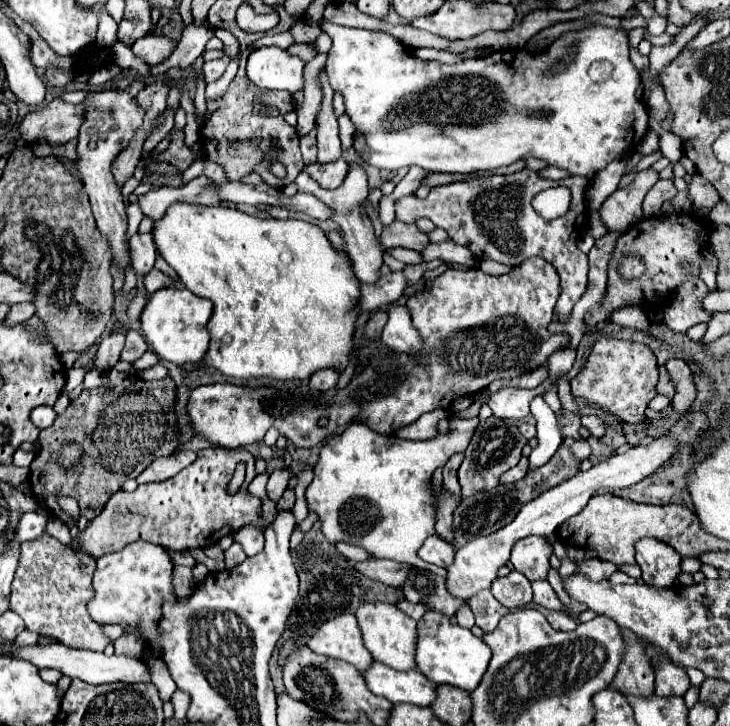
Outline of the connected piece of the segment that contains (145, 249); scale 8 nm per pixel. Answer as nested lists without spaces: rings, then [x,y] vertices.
[[[134,234],[130,238],[130,258],[138,276],[138,288],[142,286],[142,276],[154,268],[156,248],[150,234]]]

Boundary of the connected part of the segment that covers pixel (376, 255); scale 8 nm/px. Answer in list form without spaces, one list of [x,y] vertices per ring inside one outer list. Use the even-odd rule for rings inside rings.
[[[350,162],[348,174],[342,182],[342,186],[338,186],[336,190],[325,190],[319,186],[317,182],[312,182],[312,178],[306,172],[300,172],[298,178],[294,180],[298,192],[308,192],[316,198],[320,198],[320,202],[324,202],[330,210],[332,210],[332,220],[340,226],[344,242],[346,242],[346,252],[348,258],[352,260],[352,270],[356,274],[356,278],[360,282],[376,282],[378,280],[378,270],[382,266],[382,248],[378,246],[376,238],[374,238],[374,228],[370,218],[364,214],[364,200],[368,196],[368,176],[366,170],[360,164]]]

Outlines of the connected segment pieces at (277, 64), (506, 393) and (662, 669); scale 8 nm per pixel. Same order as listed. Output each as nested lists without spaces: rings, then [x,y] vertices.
[[[264,46],[248,56],[246,72],[248,78],[260,88],[272,90],[288,90],[296,92],[302,90],[304,62],[296,56],[290,56],[286,50],[276,46]]]
[[[504,388],[490,396],[488,406],[492,408],[492,414],[500,420],[520,420],[530,414],[528,406],[536,394],[538,394],[538,390]]]
[[[660,660],[654,666],[654,676],[656,676],[656,680],[654,680],[656,694],[662,694],[662,696],[670,696],[670,694],[684,696],[686,690],[690,688],[690,678],[688,678],[686,670],[682,666],[670,664],[666,660]]]

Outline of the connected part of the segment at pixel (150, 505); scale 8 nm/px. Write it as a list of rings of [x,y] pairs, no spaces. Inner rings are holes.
[[[214,446],[200,450],[190,466],[168,480],[140,484],[134,492],[120,490],[112,494],[102,510],[102,516],[90,520],[88,526],[72,540],[70,548],[78,548],[80,552],[98,560],[100,556],[104,556],[104,544],[122,548],[136,540],[148,540],[168,550],[212,546],[220,538],[230,536],[244,526],[262,524],[262,500],[246,490],[254,478],[254,456],[246,448],[226,450]],[[238,460],[246,462],[246,480],[240,492],[228,494],[228,484],[232,480]],[[104,528],[112,528],[112,540],[104,540]]]

